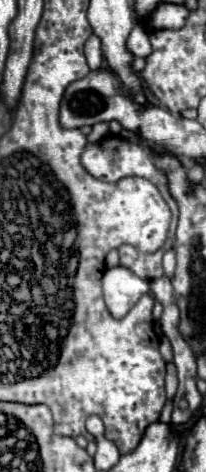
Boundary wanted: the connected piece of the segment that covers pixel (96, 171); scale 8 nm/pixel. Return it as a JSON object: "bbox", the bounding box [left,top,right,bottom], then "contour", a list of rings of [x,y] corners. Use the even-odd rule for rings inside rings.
{"bbox":[81,135,177,229],"contour":[[[107,135],[107,137],[101,139],[99,143],[87,143],[87,145],[85,145],[85,151],[83,151],[83,155],[81,155],[81,163],[83,163],[83,167],[85,167],[95,179],[101,179],[101,181],[119,181],[119,179],[131,177],[131,175],[149,179],[149,181],[159,189],[161,197],[167,201],[169,209],[173,211],[171,229],[175,229],[175,225],[177,225],[177,203],[175,203],[175,199],[171,197],[171,193],[169,193],[167,177],[155,169],[149,151],[145,151],[141,145],[129,143],[127,139],[123,139],[123,137],[119,137],[119,135]]]}

